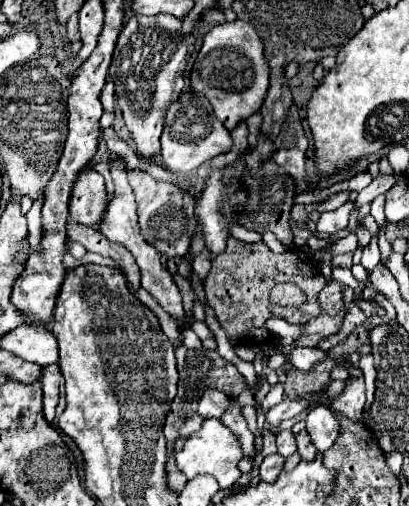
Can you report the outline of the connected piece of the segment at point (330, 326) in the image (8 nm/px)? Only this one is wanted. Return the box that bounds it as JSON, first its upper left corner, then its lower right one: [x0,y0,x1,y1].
[293,282,345,348]

